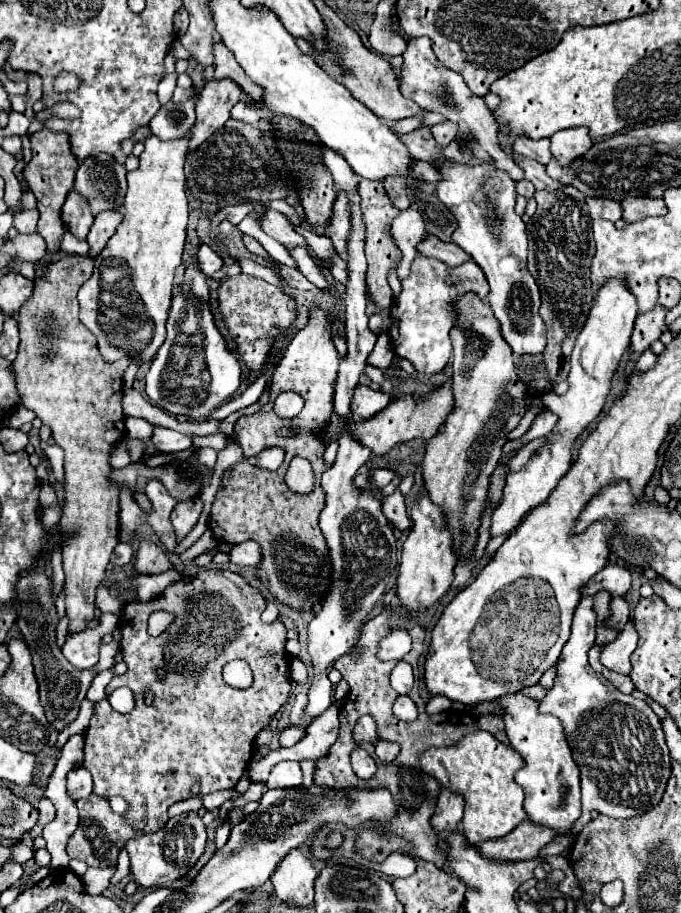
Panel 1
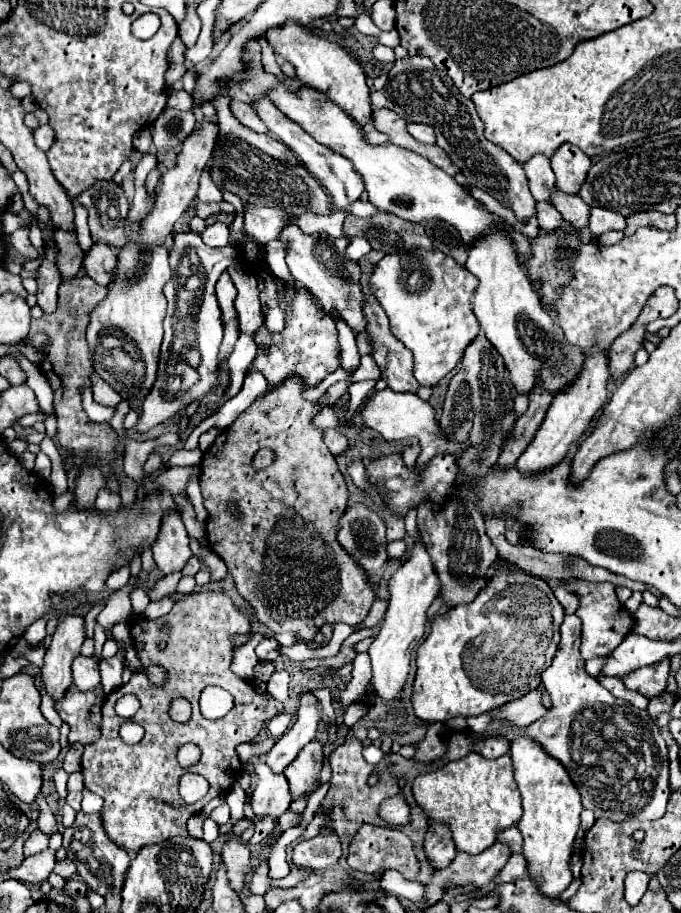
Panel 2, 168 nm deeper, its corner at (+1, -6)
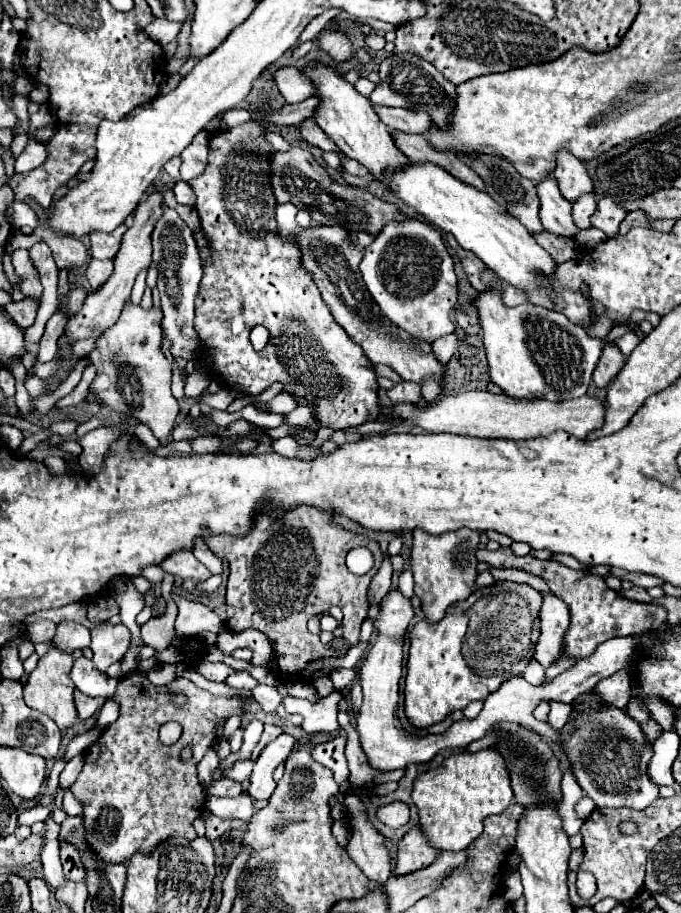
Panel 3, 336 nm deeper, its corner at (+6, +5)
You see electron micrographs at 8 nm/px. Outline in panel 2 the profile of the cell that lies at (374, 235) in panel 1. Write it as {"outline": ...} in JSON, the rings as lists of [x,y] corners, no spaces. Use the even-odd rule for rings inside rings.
{"outline":[[[371,250],[366,256],[360,258],[360,268],[362,268],[362,288],[364,288],[364,294],[366,294],[366,306],[364,306],[364,314],[366,314],[366,320],[368,320],[368,336],[372,338],[372,358],[376,360],[378,368],[382,370],[382,380],[388,384],[390,390],[394,392],[412,392],[416,394],[420,384],[416,382],[414,374],[412,374],[412,366],[414,366],[414,360],[412,360],[412,352],[404,348],[404,344],[400,344],[400,340],[396,340],[392,334],[390,334],[390,328],[388,328],[388,318],[384,316],[384,310],[380,308],[380,304],[376,304],[376,298],[372,296],[370,288],[368,288],[368,276],[372,274],[372,268],[374,264],[384,256],[384,252],[377,250]]]}

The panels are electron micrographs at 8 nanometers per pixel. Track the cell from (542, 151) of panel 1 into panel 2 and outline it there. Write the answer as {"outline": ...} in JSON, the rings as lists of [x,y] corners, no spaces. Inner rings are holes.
{"outline":[[[534,156],[524,164],[524,172],[530,182],[530,192],[538,202],[552,204],[552,192],[556,190],[556,178],[546,156]]]}

